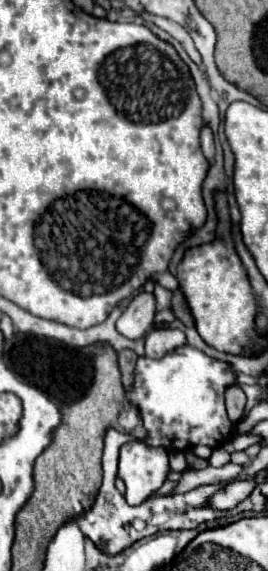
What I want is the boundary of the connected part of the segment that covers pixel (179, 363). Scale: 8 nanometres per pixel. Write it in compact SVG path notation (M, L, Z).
M186 344L160 360L140 356L132 390L126 390L126 400L140 412L148 446L162 446L170 452L198 444L218 448L230 440L234 430L224 408L224 390L232 382L234 372L226 362L214 360Z

